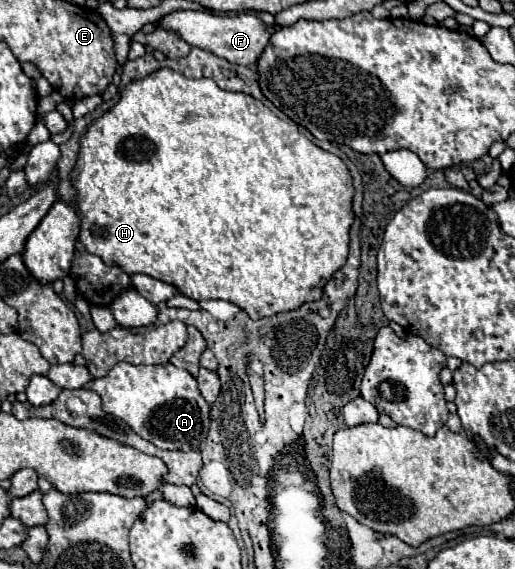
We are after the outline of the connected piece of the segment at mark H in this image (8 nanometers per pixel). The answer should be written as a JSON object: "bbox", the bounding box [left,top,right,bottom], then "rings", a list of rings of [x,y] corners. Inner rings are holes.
{"bbox":[71,68,355,320],"rings":[[[161,68],[153,74],[149,74],[147,78],[143,80],[137,80],[137,82],[131,82],[123,92],[121,92],[121,100],[107,112],[103,114],[87,132],[85,138],[81,138],[81,154],[79,154],[79,160],[77,160],[77,166],[73,168],[71,172],[71,178],[73,178],[73,186],[77,188],[79,192],[79,216],[81,216],[81,234],[79,234],[79,240],[85,244],[87,252],[99,256],[105,264],[115,264],[119,268],[123,268],[123,272],[127,274],[147,274],[151,278],[157,278],[161,282],[167,282],[167,284],[173,284],[183,296],[187,298],[193,298],[193,300],[227,300],[227,302],[233,302],[237,304],[241,310],[245,310],[253,320],[259,320],[259,318],[265,318],[265,316],[273,316],[273,314],[279,314],[279,312],[287,312],[287,310],[295,310],[307,302],[315,302],[319,300],[319,296],[323,296],[323,286],[327,284],[327,280],[331,280],[331,276],[345,264],[347,260],[347,252],[349,252],[349,230],[351,230],[351,224],[355,220],[355,214],[353,214],[353,206],[351,206],[351,200],[353,200],[353,194],[355,194],[355,188],[353,188],[353,178],[351,178],[351,172],[347,168],[347,164],[319,148],[317,144],[313,144],[305,134],[299,132],[299,126],[295,122],[285,122],[281,118],[277,118],[265,104],[261,104],[259,100],[255,100],[253,96],[249,94],[243,94],[243,92],[227,92],[227,90],[221,90],[213,80],[209,78],[201,78],[201,80],[193,80],[193,78],[185,78],[181,72],[175,72],[171,68]]]}

